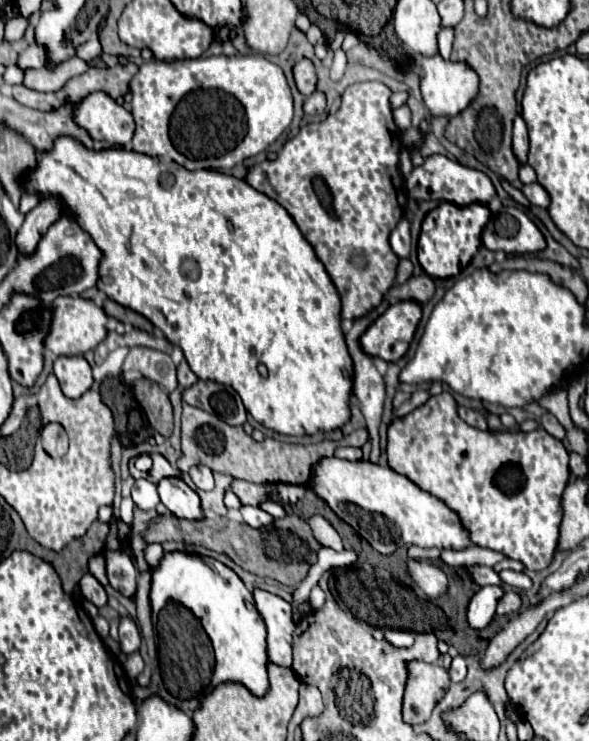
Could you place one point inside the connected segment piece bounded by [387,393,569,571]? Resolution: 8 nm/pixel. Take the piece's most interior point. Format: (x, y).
(507, 487)

